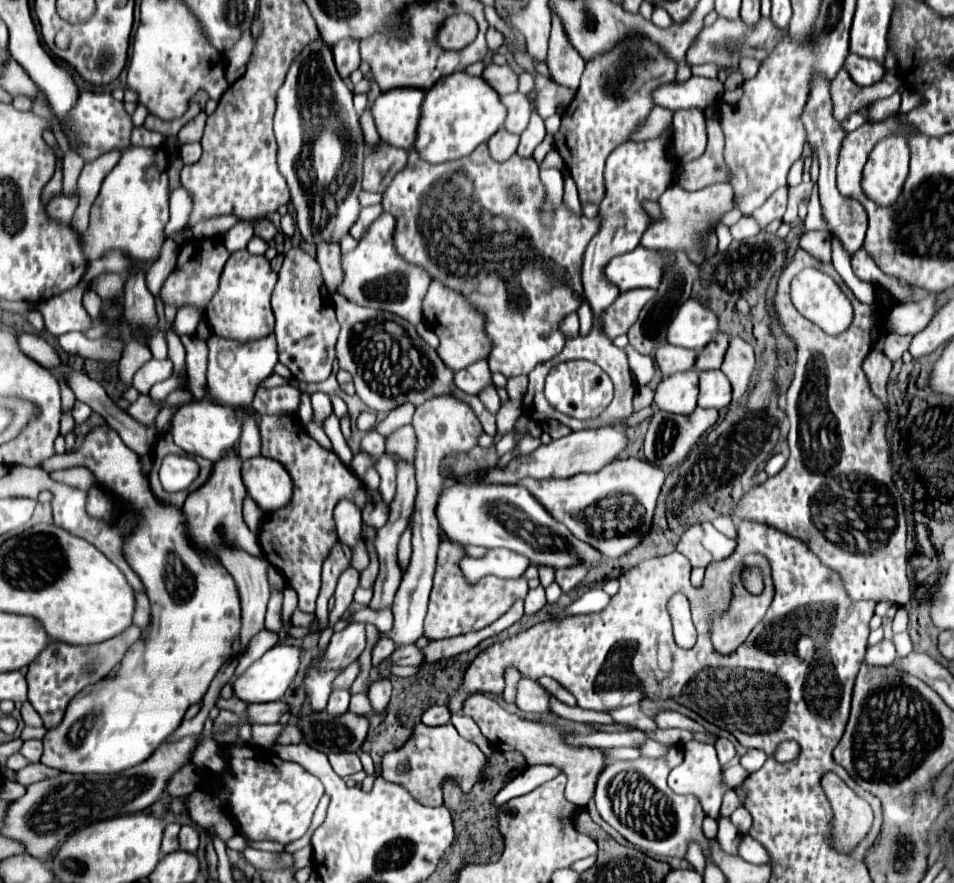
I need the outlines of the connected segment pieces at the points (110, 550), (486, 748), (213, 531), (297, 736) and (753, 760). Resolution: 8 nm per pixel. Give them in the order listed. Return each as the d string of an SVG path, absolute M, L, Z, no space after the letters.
M52 482L52 488L48 488L48 490L54 494L54 500L52 500L54 524L60 526L60 528L64 528L64 530L68 530L68 532L72 532L74 536L80 536L80 538L84 538L86 542L94 544L112 564L116 564L116 566L120 568L120 572L126 576L128 584L130 584L136 592L144 592L144 586L140 584L140 578L132 572L132 568L126 564L126 560L124 560L124 556L122 556L122 536L120 536L120 532L118 532L114 526L110 526L110 524L102 522L102 520L90 518L90 516L86 514L86 508L84 508L84 506L86 506L86 492L84 492L84 490L78 490L78 488L70 488L70 486L60 484L60 482Z
M454 714L452 716L452 724L456 726L456 730L458 730L458 734L462 736L462 738L466 738L466 740L472 740L486 756L490 756L492 754L492 746L488 744L488 740L482 736L482 732L478 730L478 726L476 726L476 722L470 718L470 716L464 716L464 714Z
M234 448L230 452L226 452L224 458L214 462L210 480L206 480L206 484L202 488L190 492L182 506L182 510L188 518L188 534L190 534L192 542L198 548L208 550L212 554L216 554L216 546L220 546L220 544L228 544L228 546L234 544L234 546L244 548L250 554L260 554L256 534L250 532L242 520L242 500L246 496L246 488L240 478L240 464L242 464L242 460Z
M288 724L284 728L284 732L280 734L278 738L278 744L296 744L302 740L302 732L300 732L300 726L298 724Z
M748 750L740 760L740 764L748 770L748 774L756 772L756 768L760 768L764 762L766 762L766 754L762 750Z

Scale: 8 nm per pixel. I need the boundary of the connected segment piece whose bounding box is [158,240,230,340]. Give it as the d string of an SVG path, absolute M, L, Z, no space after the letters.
M214 240L186 242L178 252L176 268L172 270L172 274L166 278L166 282L162 284L162 288L158 292L164 306L172 304L174 308L182 308L182 306L200 308L202 320L198 322L198 328L196 328L196 338L200 338L200 340L208 340L212 336L212 328L206 320L206 308L218 290L220 274L222 274L222 268L224 268L228 258L230 258L230 252L224 248L224 244L218 246Z

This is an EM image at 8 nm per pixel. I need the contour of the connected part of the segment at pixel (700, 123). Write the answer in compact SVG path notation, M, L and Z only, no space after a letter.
M700 108L674 110L674 148L680 162L698 158L706 148L706 118Z

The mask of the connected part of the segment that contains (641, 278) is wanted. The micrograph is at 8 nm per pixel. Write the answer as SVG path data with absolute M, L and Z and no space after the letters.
M638 246L632 252L614 256L604 268L604 276L620 292L636 288L658 288L664 270L662 256L656 250Z

